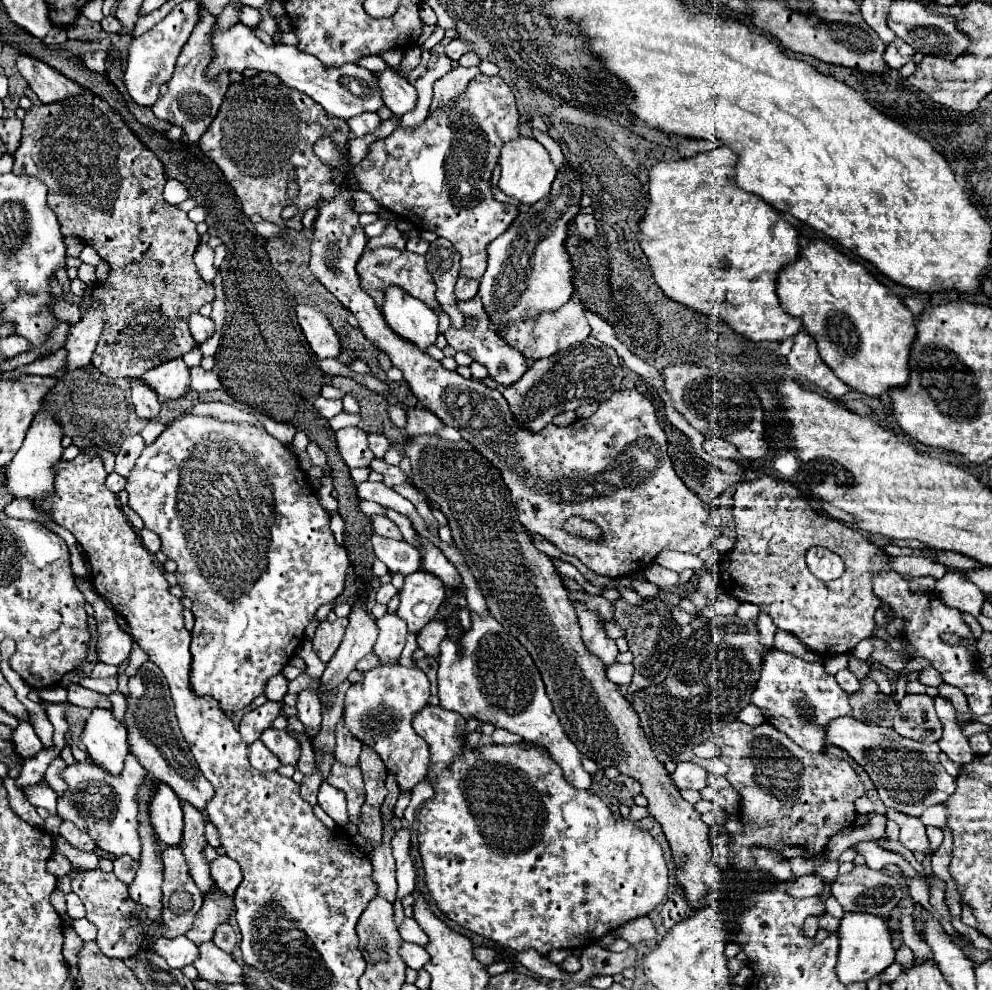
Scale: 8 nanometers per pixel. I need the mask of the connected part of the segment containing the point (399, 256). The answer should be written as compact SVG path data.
M377 247L377 249L365 249L363 255L359 257L359 263L357 263L357 273L359 273L359 283L361 283L361 289L373 297L375 305L381 307L383 303L383 297L385 297L385 289L389 287L399 287L403 289L407 295L411 297L417 297L421 299L427 307L431 307L435 313L439 309L439 303L435 301L435 283L433 283L433 277L429 275L427 267L425 267L425 257L423 255L415 255L407 249L399 251L399 249L393 249L393 247Z

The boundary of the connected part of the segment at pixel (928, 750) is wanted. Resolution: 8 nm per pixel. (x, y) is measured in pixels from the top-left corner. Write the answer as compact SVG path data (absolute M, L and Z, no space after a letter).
M851 715L827 723L827 745L843 749L871 777L885 807L919 817L927 807L945 803L955 791L955 779L939 765L937 743L917 743L899 737L893 729L865 725Z

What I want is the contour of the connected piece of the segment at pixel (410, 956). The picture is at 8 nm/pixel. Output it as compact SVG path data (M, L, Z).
M403 943L403 945L401 945L401 957L405 959L407 967L411 967L411 969L415 969L415 971L423 969L423 965L429 961L425 947L415 945L415 943Z

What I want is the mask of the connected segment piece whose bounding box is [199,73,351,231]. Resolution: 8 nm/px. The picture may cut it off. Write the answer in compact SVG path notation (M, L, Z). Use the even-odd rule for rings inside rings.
M257 73L229 85L217 117L199 139L199 147L235 189L247 217L257 213L265 221L301 231L305 211L317 209L321 201L331 201L339 191L337 179L341 169L315 157L313 145L321 137L329 137L335 149L345 155L349 133L347 121L329 117L315 101L311 101L311 97L297 89L289 89L273 73ZM289 181L295 181L299 189L295 199L287 195ZM291 203L299 207L299 213L293 219L283 221L281 211Z

